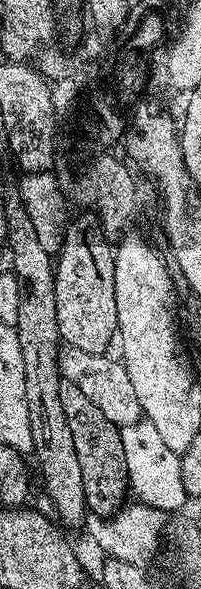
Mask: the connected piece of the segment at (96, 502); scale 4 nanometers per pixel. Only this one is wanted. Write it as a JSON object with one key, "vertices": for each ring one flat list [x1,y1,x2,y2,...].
{"vertices":[[62,381,59,385,59,401,63,401,63,413,75,441,75,453,79,457,79,469,83,469,85,502,94,515,110,516,126,506,125,493,130,490,127,463,124,461,121,427,103,415,98,405,90,400,77,385]]}

